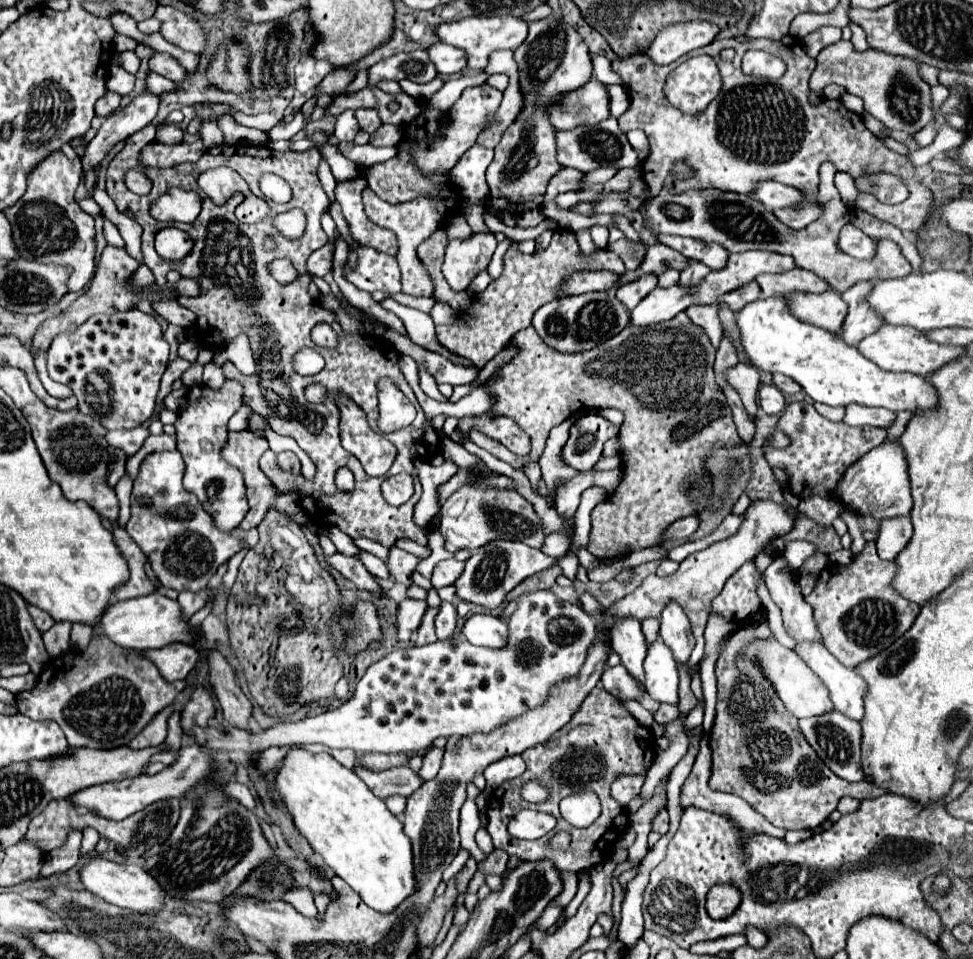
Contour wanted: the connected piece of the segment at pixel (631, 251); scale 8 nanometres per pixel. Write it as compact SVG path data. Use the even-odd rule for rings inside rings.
M622 237L622 239L616 241L616 243L610 243L608 249L620 255L620 259L622 259L624 265L626 265L626 269L636 269L636 267L642 263L642 257L644 257L644 253L646 253L646 245L636 243L636 241L630 241L630 239L626 239L626 237Z

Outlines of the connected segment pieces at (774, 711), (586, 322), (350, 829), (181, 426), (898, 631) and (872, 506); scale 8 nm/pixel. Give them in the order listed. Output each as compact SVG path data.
M766 621L732 633L726 649L716 661L718 705L710 733L710 787L742 797L772 825L786 831L816 829L830 817L844 795L858 797L860 801L884 795L886 791L870 781L848 783L836 777L814 749L810 749L798 729L798 719L786 711L758 669L750 669L750 665L742 661L742 645L754 637L772 637Z
M598 291L562 297L558 301L542 305L534 313L534 329L550 349L556 349L560 353L580 353L594 349L618 335L624 327L628 327L628 319L628 311L614 297L614 291Z
M294 747L276 767L274 789L280 795L288 813L292 815L294 827L300 831L300 835L318 855L322 855L324 865L328 865L356 893L360 893L368 907L382 913L394 911L398 903L402 903L414 891L416 881L412 875L410 839L404 835L400 821L386 809L386 803L378 799L352 769L346 769L328 753L312 755L302 747Z
M226 381L216 391L206 385L194 385L188 391L188 405L182 411L178 411L178 419L174 423L178 451L182 453L186 463L184 489L198 497L200 505L212 515L216 527L226 533L236 525L240 525L248 509L242 475L238 473L238 469L226 465L220 459L222 441L226 441L228 433L226 423L240 409L240 405L242 405L242 385L236 381Z
M866 543L864 551L860 555L854 557L854 561L850 565L828 565L822 573L820 579L814 587L814 591L810 595L806 595L806 603L810 603L810 607L814 609L814 621L816 627L822 635L822 641L826 645L826 649L846 667L856 667L860 661L866 661L868 657L878 655L880 651L884 651L886 647L890 647L898 637L902 637L910 625L914 623L920 605L912 603L908 599L904 599L894 587L892 581L896 577L896 563L894 561L882 561L876 553L876 545L874 543Z
M884 439L884 443L868 451L860 461L856 461L850 469L846 469L838 485L838 497L850 507L874 515L880 521L894 515L908 515L912 509L912 497L906 463L908 461L904 447L900 445L900 439Z

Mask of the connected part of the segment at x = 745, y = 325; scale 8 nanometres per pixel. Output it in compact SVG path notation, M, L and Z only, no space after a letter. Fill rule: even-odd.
M780 297L758 299L736 313L740 345L750 363L766 373L782 373L794 379L814 401L826 405L862 403L868 407L884 407L898 411L934 409L936 395L932 387L912 373L890 373L870 359L862 357L856 347L836 339L830 331L798 321Z

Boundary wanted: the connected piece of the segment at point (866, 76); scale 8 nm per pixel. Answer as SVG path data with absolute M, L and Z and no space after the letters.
M836 41L820 51L816 57L816 69L810 77L810 89L820 93L826 85L836 83L848 93L858 95L864 101L864 111L882 121L890 129L908 133L920 131L932 121L932 87L920 77L920 63L910 57L890 55L878 49L856 51L852 41Z

